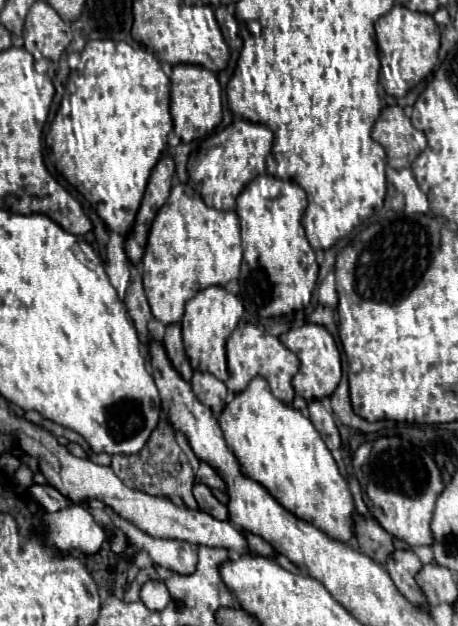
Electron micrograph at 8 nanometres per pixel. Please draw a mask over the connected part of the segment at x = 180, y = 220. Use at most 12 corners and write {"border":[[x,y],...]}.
{"border":[[174,186],[152,222],[142,282],[152,316],[238,278],[236,212]]}

